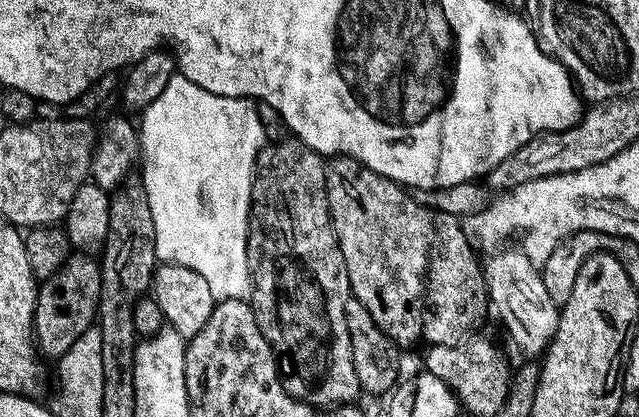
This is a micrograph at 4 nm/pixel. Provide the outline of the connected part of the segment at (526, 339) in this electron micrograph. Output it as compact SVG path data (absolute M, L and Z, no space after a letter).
M497 252L488 261L484 261L485 285L489 291L489 302L494 313L503 320L503 324L512 342L525 354L527 358L540 357L553 340L555 330L558 328L560 307L554 303L551 294L547 294L547 286L543 286L541 268L531 262L528 252Z

